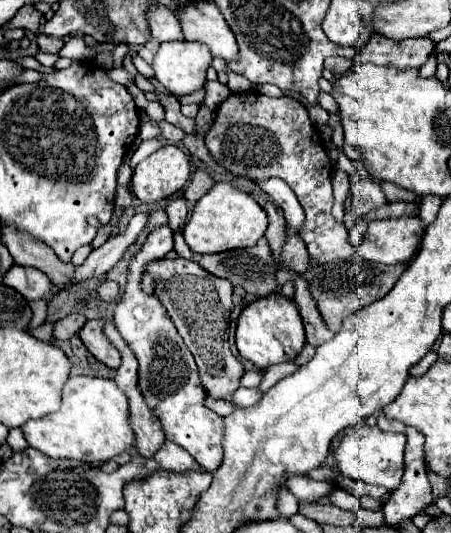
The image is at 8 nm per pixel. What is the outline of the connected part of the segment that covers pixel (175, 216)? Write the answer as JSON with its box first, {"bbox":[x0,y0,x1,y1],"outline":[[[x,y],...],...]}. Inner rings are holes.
{"bbox":[167,196,187,230],"outline":[[[177,196],[173,198],[169,204],[167,204],[167,214],[169,214],[169,226],[171,230],[179,230],[183,228],[185,220],[187,220],[187,202],[183,196]]]}

